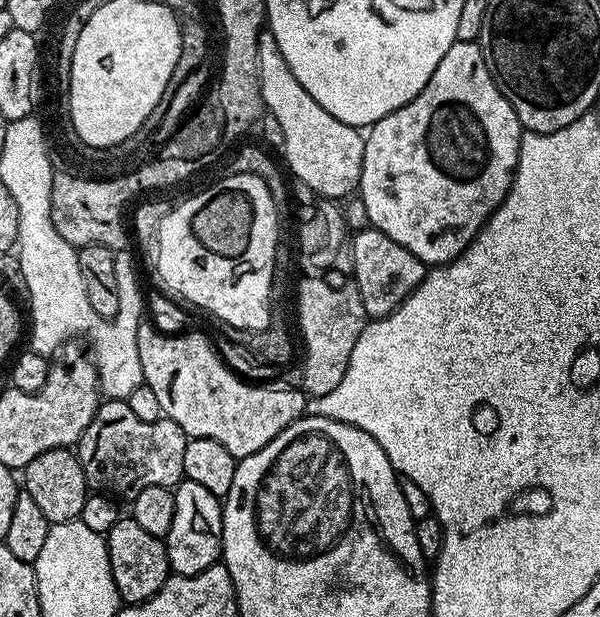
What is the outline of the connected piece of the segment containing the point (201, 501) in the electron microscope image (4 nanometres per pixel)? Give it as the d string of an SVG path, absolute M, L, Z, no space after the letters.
M187 478L175 485L174 491L174 526L170 526L170 534L166 538L168 567L178 576L196 576L221 559L222 500Z

